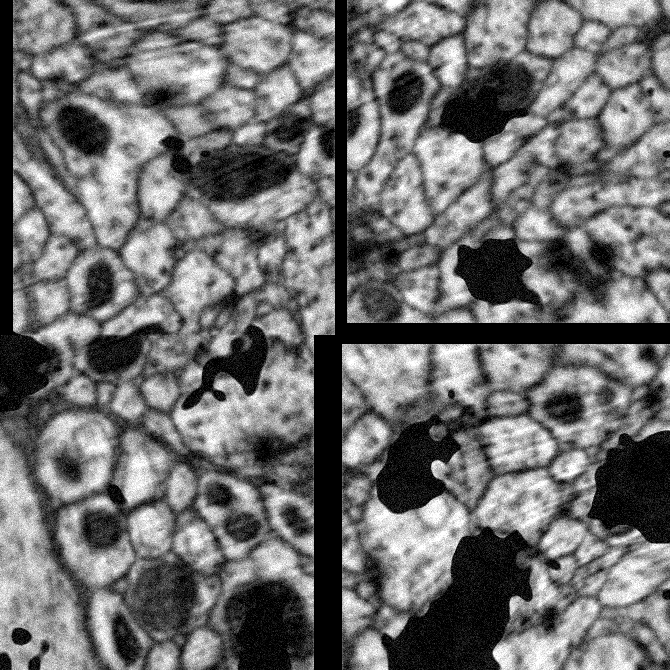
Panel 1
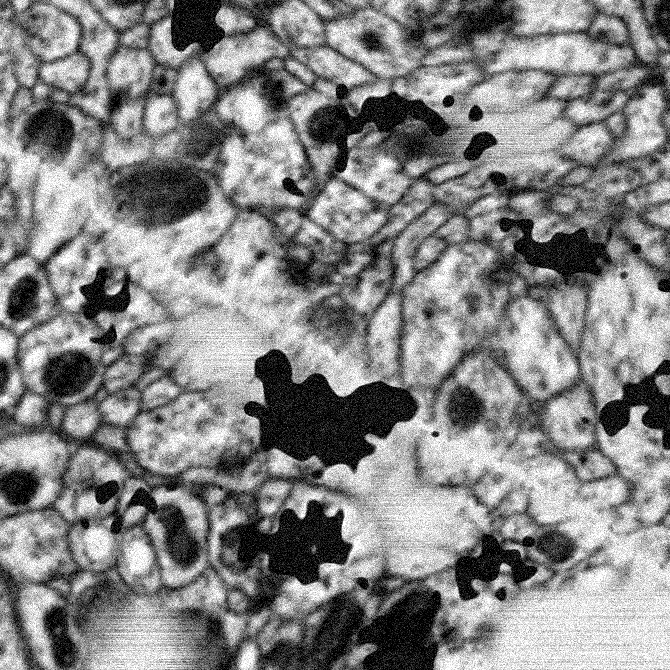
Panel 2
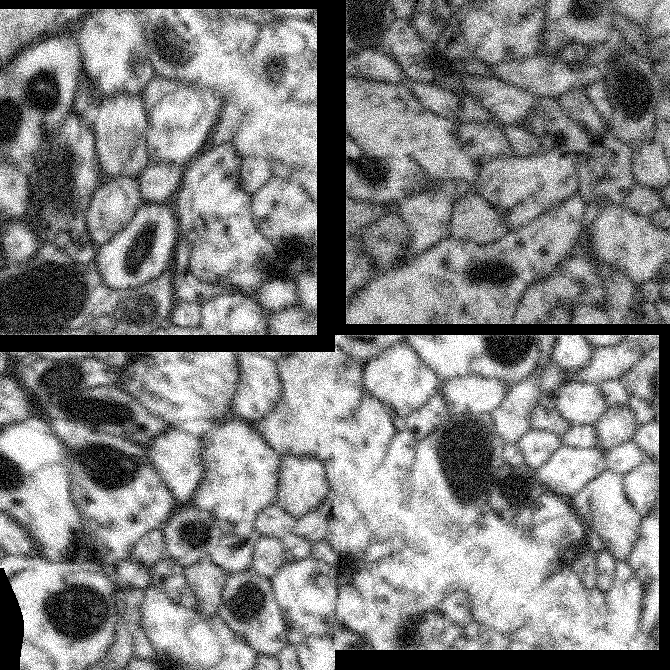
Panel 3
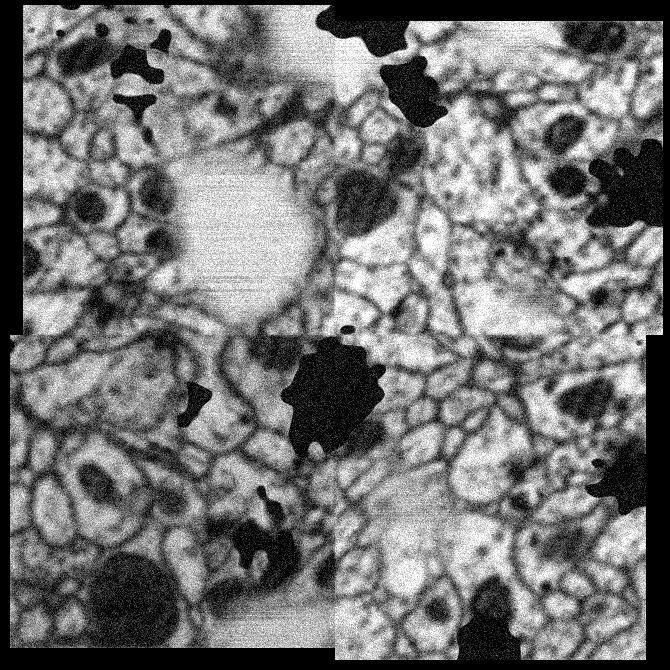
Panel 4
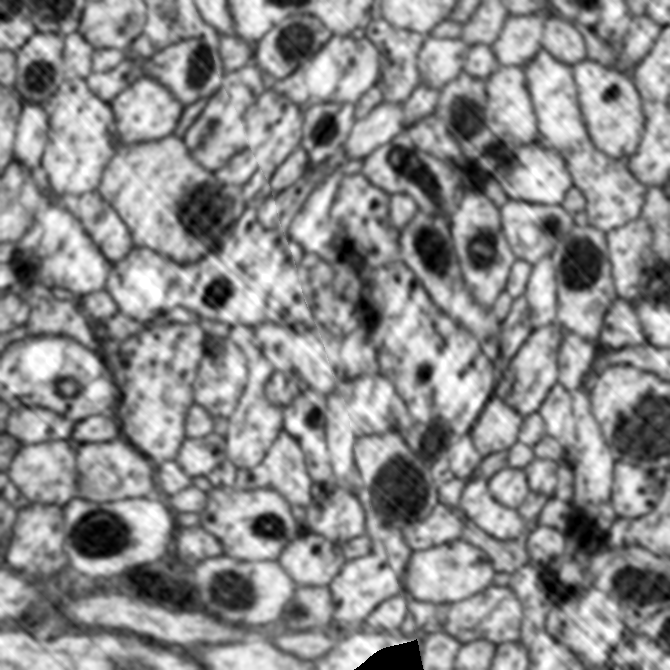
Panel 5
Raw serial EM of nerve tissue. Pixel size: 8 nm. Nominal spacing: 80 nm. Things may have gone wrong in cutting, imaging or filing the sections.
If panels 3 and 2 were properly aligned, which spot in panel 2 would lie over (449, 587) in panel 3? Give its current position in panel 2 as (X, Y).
(268, 239)

